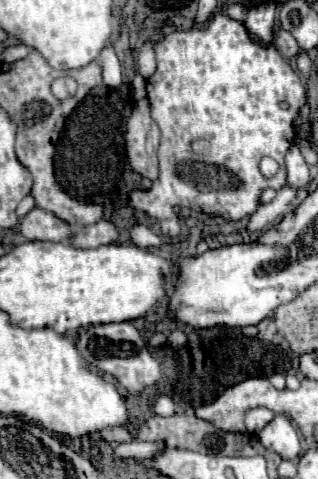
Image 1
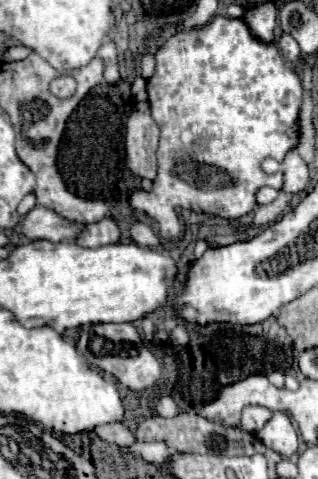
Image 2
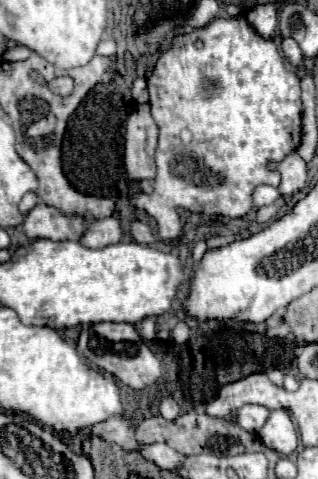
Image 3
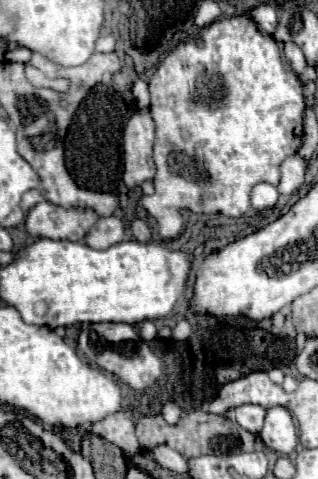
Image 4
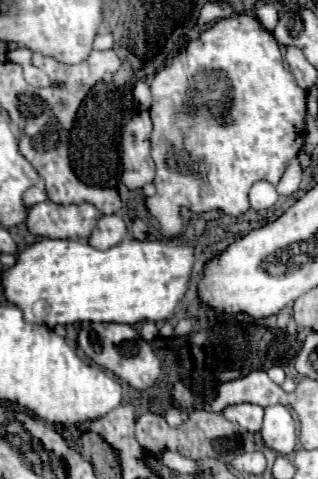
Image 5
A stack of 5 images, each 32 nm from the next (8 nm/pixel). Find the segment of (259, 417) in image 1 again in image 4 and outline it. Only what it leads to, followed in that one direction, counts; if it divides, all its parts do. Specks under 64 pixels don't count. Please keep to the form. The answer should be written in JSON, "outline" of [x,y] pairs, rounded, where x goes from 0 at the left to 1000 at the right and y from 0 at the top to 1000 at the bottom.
{"outline":[[[767,843],[767,848],[717,860],[717,877],[742,877],[767,898],[799,902],[799,906],[818,902],[830,873],[836,873],[836,856],[805,843]]]}

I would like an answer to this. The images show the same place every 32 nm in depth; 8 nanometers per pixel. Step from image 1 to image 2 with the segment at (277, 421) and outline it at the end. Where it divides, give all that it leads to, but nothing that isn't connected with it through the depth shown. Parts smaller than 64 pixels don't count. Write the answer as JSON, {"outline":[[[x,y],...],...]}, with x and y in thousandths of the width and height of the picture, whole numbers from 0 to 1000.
{"outline":[[[862,860],[855,877],[843,877],[843,885],[811,902],[811,914],[836,935],[874,944],[893,956],[925,952],[943,931],[937,906],[893,860]]]}

